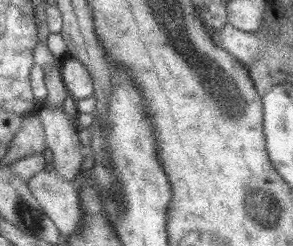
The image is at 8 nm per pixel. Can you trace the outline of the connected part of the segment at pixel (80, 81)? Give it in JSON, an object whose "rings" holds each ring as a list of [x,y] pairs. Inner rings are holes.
{"rings":[[[63,56],[60,75],[65,88],[75,101],[93,95],[93,83],[89,71],[77,59]]]}

